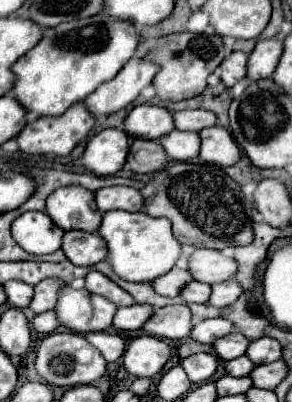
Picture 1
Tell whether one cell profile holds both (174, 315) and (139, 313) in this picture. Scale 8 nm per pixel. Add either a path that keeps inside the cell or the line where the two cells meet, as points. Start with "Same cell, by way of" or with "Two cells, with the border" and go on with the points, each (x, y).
Two cells, with the border (143, 328), (143, 325), (150, 319), (150, 316), (154, 314), (155, 309)

